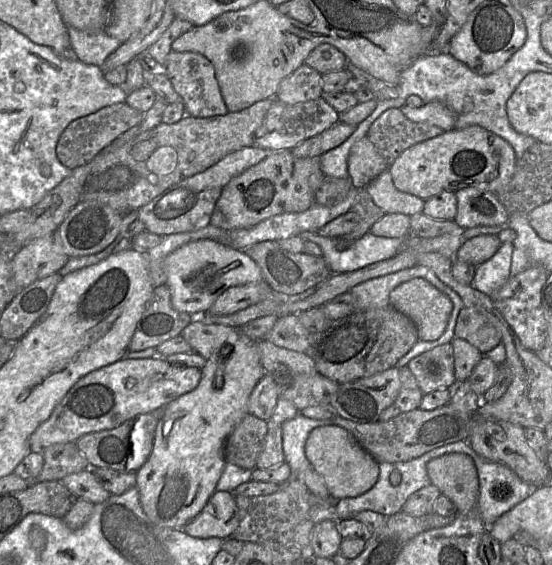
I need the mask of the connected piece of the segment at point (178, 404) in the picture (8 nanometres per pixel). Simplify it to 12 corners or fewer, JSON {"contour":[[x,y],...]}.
{"contour":[[244,333],[163,407],[135,472],[174,529],[215,492],[225,442],[266,374]]}

